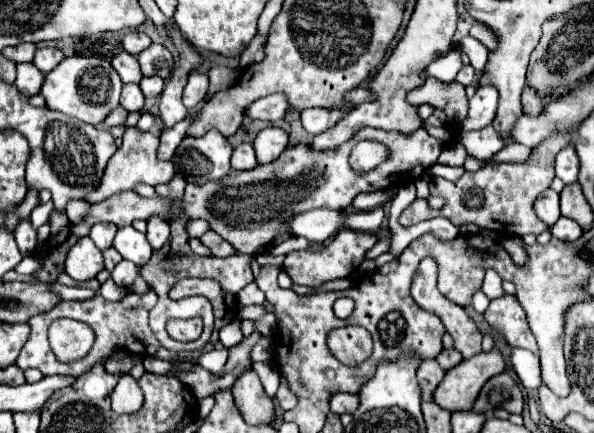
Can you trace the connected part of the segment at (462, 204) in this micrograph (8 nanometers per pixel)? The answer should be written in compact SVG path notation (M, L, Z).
M556 131L548 139L544 139L538 147L534 147L532 155L524 163L486 163L478 171L466 171L456 183L442 177L432 177L430 193L444 197L446 207L442 211L432 211L426 199L416 199L410 207L402 211L400 223L414 225L434 217L448 217L458 227L472 223L478 225L480 229L494 229L498 233L516 229L518 237L528 233L538 235L548 227L544 227L544 223L536 219L536 213L532 211L532 203L542 191L550 187L554 179L554 157L568 143L570 143L570 131Z

